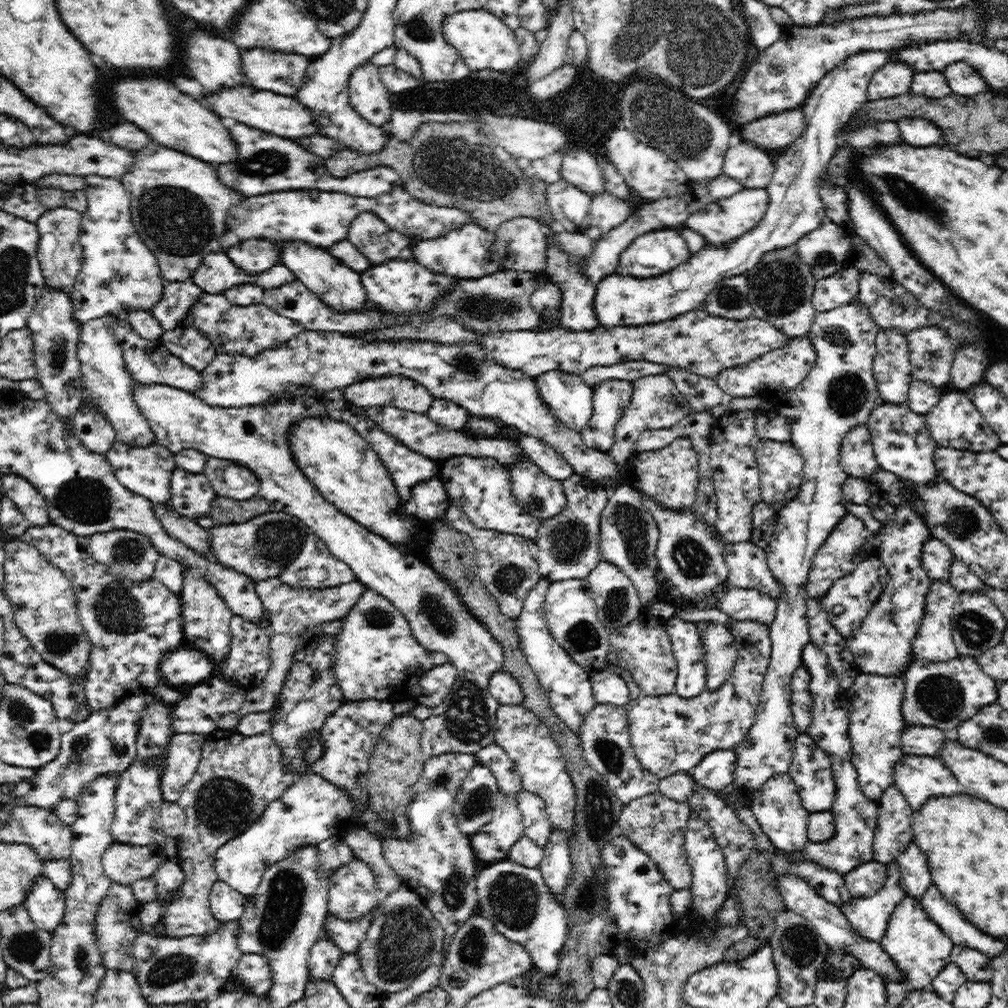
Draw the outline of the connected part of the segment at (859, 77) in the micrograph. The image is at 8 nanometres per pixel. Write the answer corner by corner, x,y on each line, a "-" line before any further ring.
928,41
902,44
899,48
863,49
862,52
848,56
842,64
822,76
801,107
806,121
802,134
778,152
774,162
775,171
768,186
765,186
769,193
769,206
758,226
732,240
730,244
704,246
688,262
678,265
665,275
652,279
636,279
616,272
605,276
602,282
595,284
594,313
598,313
598,323
602,327
641,327
662,323
701,309
709,292
722,279
748,273
761,262
766,253
798,243
805,234
820,227
828,219
820,198
818,182
829,160
835,155
840,128
863,109
874,72
897,58
902,50
921,43

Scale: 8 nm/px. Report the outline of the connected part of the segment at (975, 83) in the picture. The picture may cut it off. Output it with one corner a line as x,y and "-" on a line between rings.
952,62
943,70
952,93
959,96
974,96
988,92
989,88
982,75
965,62

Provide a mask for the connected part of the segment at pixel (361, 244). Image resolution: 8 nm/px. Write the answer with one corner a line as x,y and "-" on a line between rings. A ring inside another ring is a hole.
371,212
358,214
350,228
348,228
346,238
371,262
372,265
398,259
405,248
412,245
411,240
405,235
392,230
383,220
380,220

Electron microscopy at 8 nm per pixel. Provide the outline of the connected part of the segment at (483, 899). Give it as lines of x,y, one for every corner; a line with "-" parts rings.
507,859
485,864
480,866
475,885
479,898
478,914
490,920
499,934
526,948
532,957
534,967
548,975
554,974
558,968
558,962
560,962
562,948
568,940
569,917
564,911
561,901
550,894
550,888
544,882
540,869
524,867

